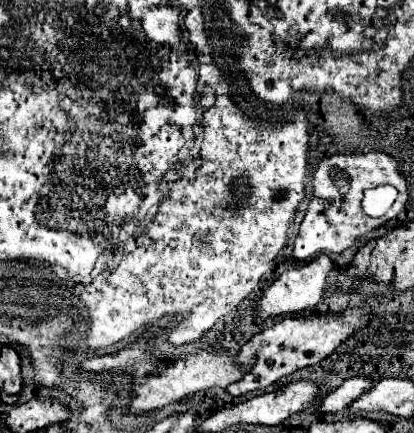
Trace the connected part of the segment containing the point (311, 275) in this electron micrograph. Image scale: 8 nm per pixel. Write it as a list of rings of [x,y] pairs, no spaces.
[[[319,255],[313,261],[307,261],[299,267],[293,267],[293,269],[281,273],[281,277],[265,291],[265,295],[257,307],[257,315],[265,319],[265,317],[275,317],[275,315],[289,315],[289,313],[319,305],[325,297],[327,279],[329,279],[331,271],[335,271],[335,263],[327,255]]]

